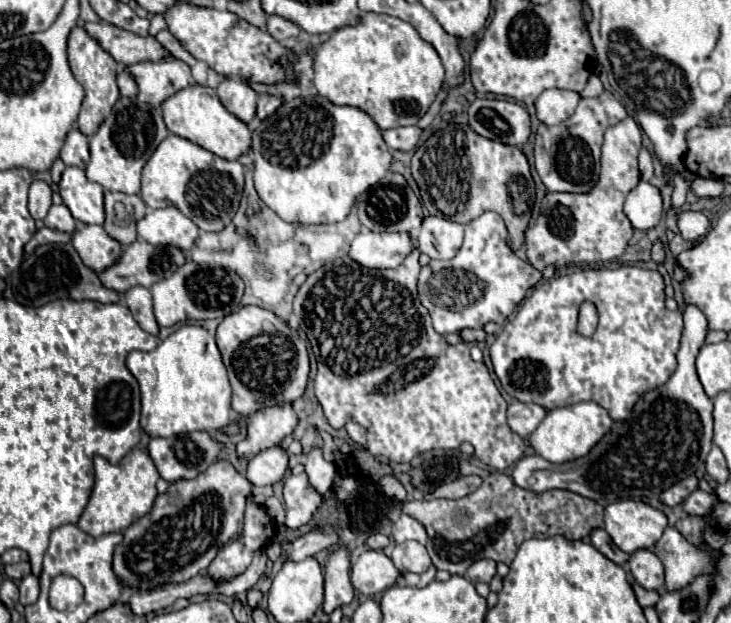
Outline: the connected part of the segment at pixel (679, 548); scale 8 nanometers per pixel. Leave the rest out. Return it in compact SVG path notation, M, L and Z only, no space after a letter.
M667 527L663 537L655 543L655 555L665 567L665 583L669 591L685 587L695 575L699 575L699 571L711 567L711 557L705 551L699 551L699 547L687 543L673 527Z

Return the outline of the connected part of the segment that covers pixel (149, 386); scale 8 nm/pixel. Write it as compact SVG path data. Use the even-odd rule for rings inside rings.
M183 325L153 351L131 351L127 369L139 383L140 426L149 437L173 437L191 431L215 431L229 423L231 385L215 337L201 325Z

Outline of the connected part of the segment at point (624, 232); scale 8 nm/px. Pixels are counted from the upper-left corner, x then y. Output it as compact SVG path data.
M633 117L623 119L619 125L609 127L603 141L603 171L595 191L587 195L567 195L567 193L547 193L541 215L535 227L525 231L525 245L529 263L535 269L547 265L563 267L569 263L597 263L611 261L623 255L633 227L623 213L623 203L629 191L639 183L637 153L641 149L641 129Z

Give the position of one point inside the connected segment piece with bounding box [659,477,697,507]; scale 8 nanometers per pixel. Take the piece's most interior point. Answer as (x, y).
(679, 491)

